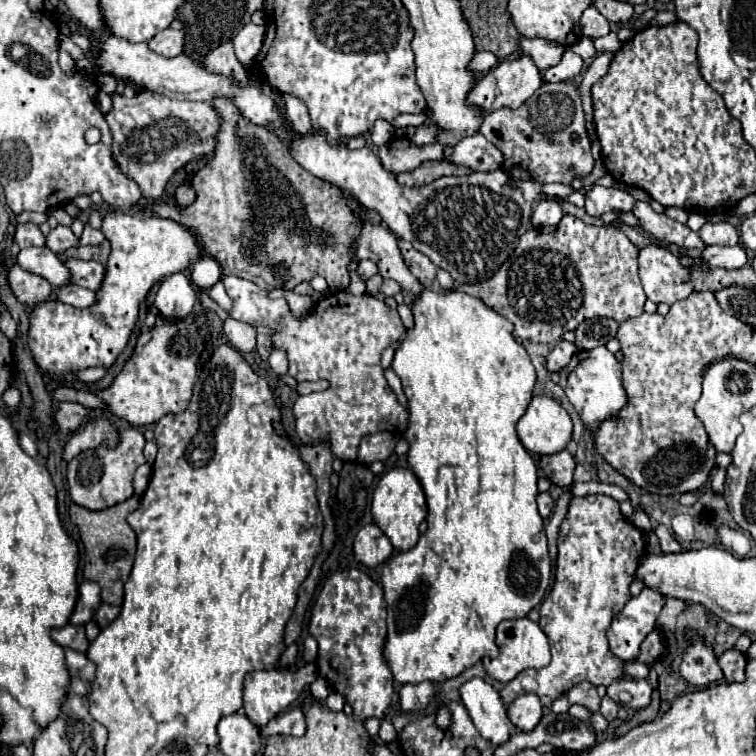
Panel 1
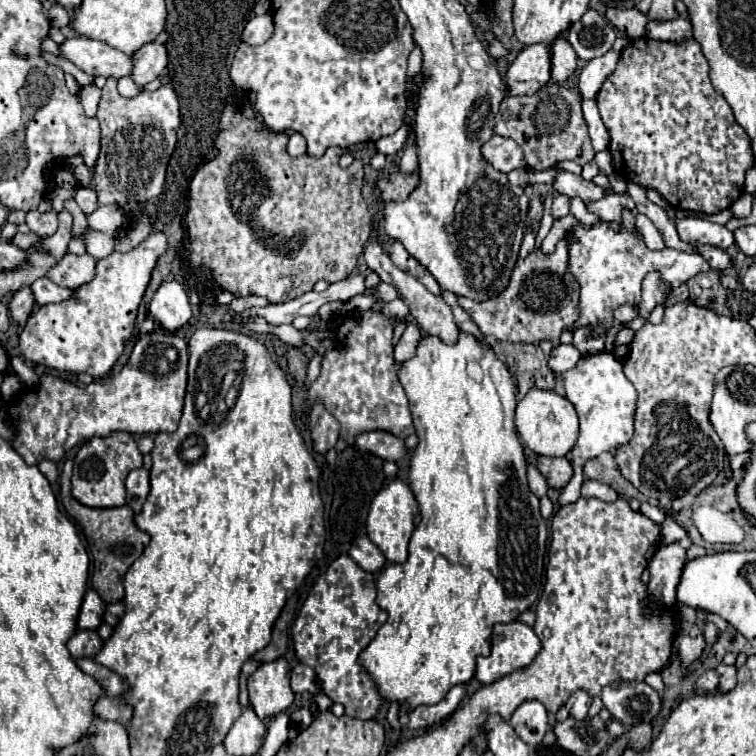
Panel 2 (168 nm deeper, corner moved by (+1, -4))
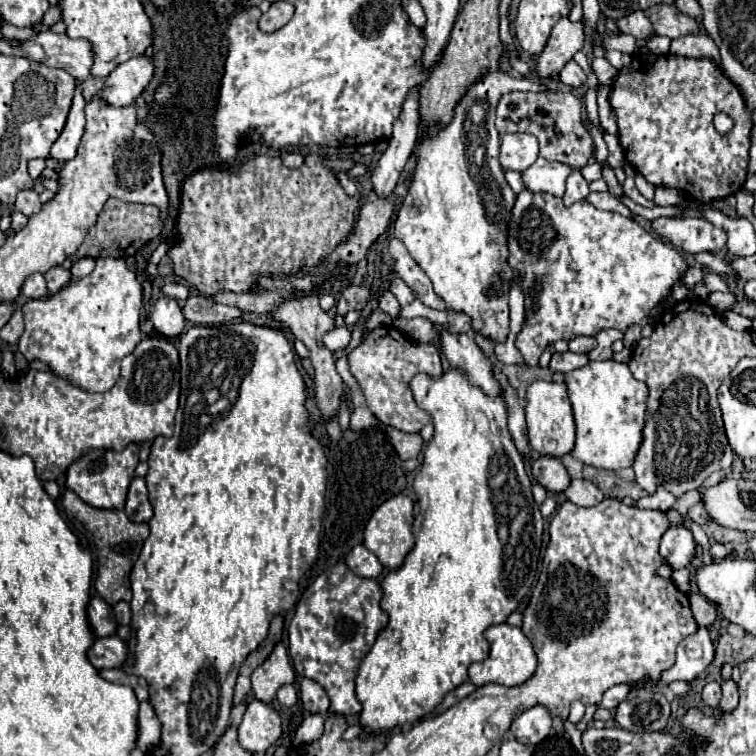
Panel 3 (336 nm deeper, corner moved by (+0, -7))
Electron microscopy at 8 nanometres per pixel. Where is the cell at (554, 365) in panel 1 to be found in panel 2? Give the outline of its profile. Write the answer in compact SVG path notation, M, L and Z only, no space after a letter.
M556 346L552 352L550 352L550 358L548 358L548 368L556 374L560 372L566 372L566 370L572 370L576 366L576 362L582 358L582 354L574 348L574 346Z

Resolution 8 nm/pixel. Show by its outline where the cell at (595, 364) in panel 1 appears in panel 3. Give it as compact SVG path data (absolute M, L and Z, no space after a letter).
M609 359L609 361L589 361L585 367L579 367L567 373L565 385L567 385L571 405L573 405L573 415L575 415L575 425L577 425L577 441L571 455L583 465L593 465L601 469L615 471L621 467L631 467L633 457L641 443L641 431L643 431L643 421L645 421L645 401L647 401L645 383L637 381L631 375L627 363L617 363Z

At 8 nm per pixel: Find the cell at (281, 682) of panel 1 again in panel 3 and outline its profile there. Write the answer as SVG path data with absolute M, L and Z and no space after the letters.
M277 643L273 653L267 657L267 661L253 671L251 681L253 681L255 699L263 703L275 701L275 693L279 691L279 685L287 685L295 681L295 671L283 643Z

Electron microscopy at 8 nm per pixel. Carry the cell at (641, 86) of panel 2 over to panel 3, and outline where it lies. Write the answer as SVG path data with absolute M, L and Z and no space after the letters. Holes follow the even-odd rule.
M637 51L631 57L631 65L619 69L609 95L611 109L617 117L619 141L625 153L625 161L655 187L681 191L685 201L711 205L713 201L741 191L747 179L753 123L749 119L739 89L721 73L721 69L709 57L689 59L671 53L657 55L645 51ZM717 113L725 113L735 121L733 129L725 135L721 135L713 125L713 117Z

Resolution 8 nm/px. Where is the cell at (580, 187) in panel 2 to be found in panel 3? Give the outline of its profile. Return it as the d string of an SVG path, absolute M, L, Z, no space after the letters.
M539 157L529 169L523 171L523 183L529 191L551 193L555 197L563 197L567 173L571 173L569 165L547 161Z

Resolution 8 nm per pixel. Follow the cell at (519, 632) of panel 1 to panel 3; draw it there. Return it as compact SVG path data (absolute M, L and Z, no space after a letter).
M501 623L501 625L493 625L485 631L487 641L491 643L491 653L489 659L481 661L481 663L473 663L469 667L469 681L475 687L487 685L487 683L499 683L499 685L521 685L527 679L533 677L535 669L537 669L537 657L533 651L531 641L527 639L527 635L521 631L521 627L513 627L509 623Z

